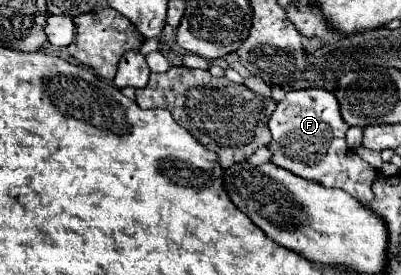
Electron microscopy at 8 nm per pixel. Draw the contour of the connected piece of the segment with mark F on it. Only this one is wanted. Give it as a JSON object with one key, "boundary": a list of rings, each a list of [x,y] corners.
{"boundary":[[[318,88],[288,92],[284,100],[278,102],[278,108],[268,122],[268,128],[272,134],[272,142],[268,148],[274,152],[272,164],[290,170],[300,178],[314,180],[322,186],[346,190],[362,204],[368,204],[374,198],[370,186],[378,170],[366,164],[362,158],[352,156],[350,148],[346,146],[344,132],[350,126],[348,122],[344,122],[340,114],[340,104],[332,92]]]}

